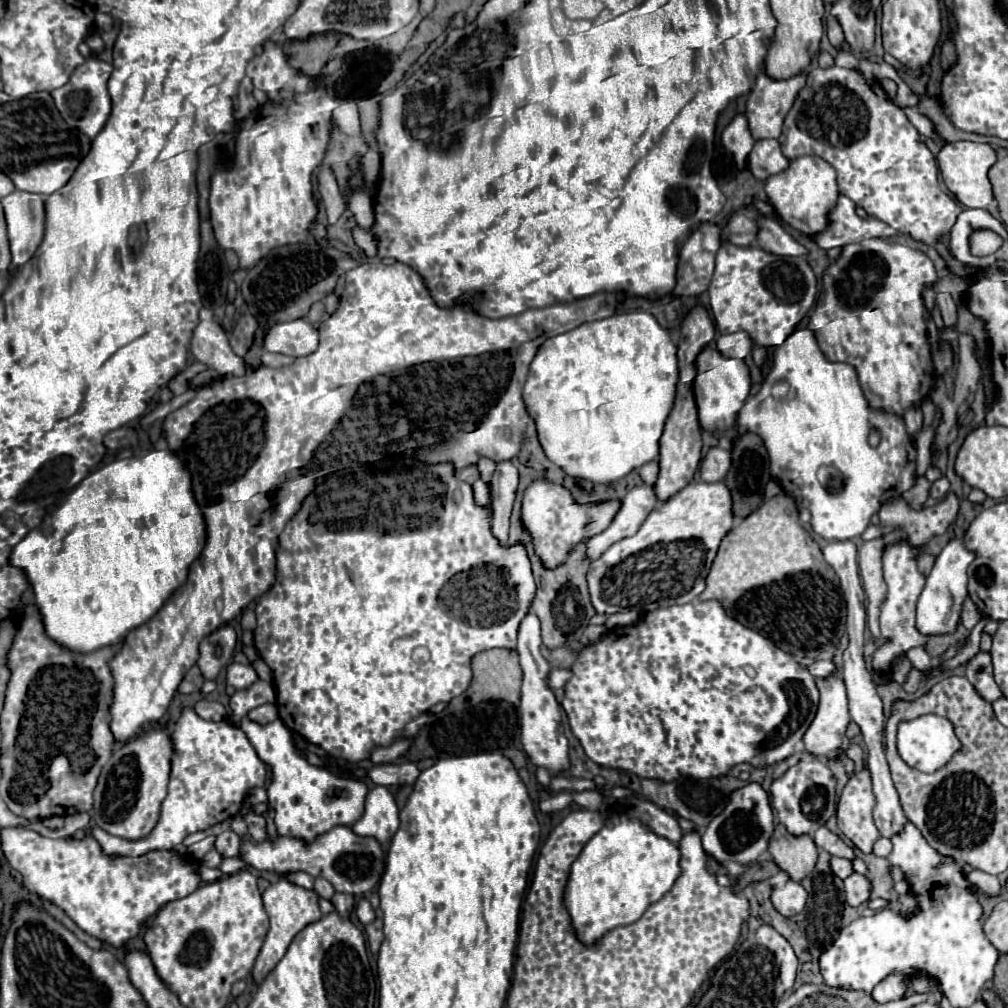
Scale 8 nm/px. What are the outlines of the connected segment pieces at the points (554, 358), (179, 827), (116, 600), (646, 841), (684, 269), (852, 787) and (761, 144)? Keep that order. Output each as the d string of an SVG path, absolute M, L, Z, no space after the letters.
M634 309L549 337L531 361L523 401L537 425L539 443L549 461L571 477L613 483L659 457L659 437L673 407L677 379L677 349L669 333L650 312Z
M185 707L181 717L177 719L175 723L175 729L173 729L173 741L175 741L175 753L173 753L173 761L171 761L171 779L169 779L169 793L165 797L165 801L161 803L161 813L159 813L159 821L157 825L153 827L153 831L143 837L143 839L137 839L137 841L129 841L129 839L123 839L123 837L117 837L117 835L111 835L99 827L93 827L91 835L101 843L103 847L103 853L107 855L129 855L129 857L137 857L137 855L143 855L151 849L173 849L175 845L183 843L183 839L191 833L197 833L197 831L205 831L209 829L211 825L231 817L231 815L237 815L249 789L253 787L263 787L265 785L265 763L257 757L255 749L251 747L251 743L247 741L245 733L235 727L233 723L227 723L227 721L205 721L201 719L191 707Z
M145 449L87 475L63 505L45 515L41 525L29 531L13 549L11 565L23 567L31 581L47 635L71 651L89 653L119 643L127 635L127 629L135 629L135 625L143 625L147 617L153 617L159 605L187 581L189 565L201 553L203 541L203 515L191 497L187 469L167 449Z
M619 815L605 821L571 865L563 905L571 917L577 939L595 945L615 927L635 923L649 905L657 903L679 875L679 849L655 835L641 821Z
M709 223L701 225L689 241L683 245L679 255L679 269L677 269L677 285L673 289L675 295L697 297L701 295L715 269L715 253L719 249L719 227Z
M863 767L849 777L849 783L845 785L837 805L837 823L841 833L863 853L871 853L873 843L881 837L879 829L875 829L873 807L875 795L871 771Z
M761 139L755 143L749 153L749 169L759 181L767 181L771 175L777 175L789 167L789 159L781 153L779 141Z

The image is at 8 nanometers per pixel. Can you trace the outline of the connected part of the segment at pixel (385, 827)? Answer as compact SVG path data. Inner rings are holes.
M373 787L365 801L363 817L353 825L357 835L371 835L379 843L389 841L399 829L399 807L387 787Z

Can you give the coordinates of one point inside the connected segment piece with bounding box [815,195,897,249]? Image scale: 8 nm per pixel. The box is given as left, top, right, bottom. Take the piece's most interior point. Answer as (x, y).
(845, 226)

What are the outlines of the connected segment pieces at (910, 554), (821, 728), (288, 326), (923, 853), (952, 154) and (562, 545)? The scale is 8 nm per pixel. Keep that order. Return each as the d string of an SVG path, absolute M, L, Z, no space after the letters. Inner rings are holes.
M897 541L897 543L885 547L883 575L889 585L889 597L881 605L881 635L887 641L875 651L873 669L881 669L881 671L891 669L891 663L895 657L905 655L911 647L921 647L927 641L927 637L923 637L915 629L915 601L917 601L919 593L923 591L923 581L925 581L925 575L921 575L917 569L915 555L917 555L917 549L911 549L909 543L905 543L905 541Z
M831 673L825 679L817 679L817 689L821 693L817 715L813 723L809 725L807 733L803 735L803 749L815 757L837 757L841 755L841 741L845 737L845 729L851 721L849 709L847 709L847 693L845 693L845 683L839 673Z
M305 319L289 323L275 323L263 339L263 349L271 353L283 353L291 357L305 357L319 345L317 329Z
M907 823L903 833L895 835L891 841L893 841L893 851L889 855L889 861L905 871L905 877L919 905L915 913L909 915L907 919L903 919L899 913L891 909L883 909L877 911L875 915L859 917L845 929L841 929L831 949L827 949L827 953L823 953L823 957L819 959L825 983L831 987L863 989L871 993L873 987L889 973L913 975L915 971L923 971L939 981L941 991L945 993L945 997L951 1001L953 1007L969 1007L979 999L983 985L991 981L991 973L999 957L997 949L985 939L981 927L981 905L977 903L975 889L973 885L967 883L963 869L955 861L951 861L951 857L939 857L939 853L935 853L935 849L931 849L931 845L923 841L923 835L919 833L919 829L915 829L915 825Z
M955 141L955 143L945 143L937 155L937 165L941 171L941 177L947 185L947 189L965 205L965 207L975 207L983 209L993 201L993 191L991 183L987 179L989 167L997 161L995 151L989 145L983 143L971 143L971 141Z
M547 479L533 481L523 495L521 503L521 523L527 527L533 539L535 555L541 559L545 569L557 569L569 557L569 551L583 541L589 541L593 535L605 531L613 517L617 515L621 501L609 499L601 503L577 503L569 489L563 485L551 483Z

